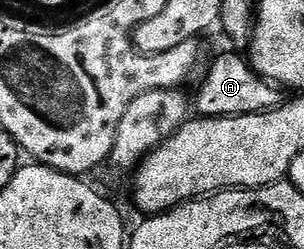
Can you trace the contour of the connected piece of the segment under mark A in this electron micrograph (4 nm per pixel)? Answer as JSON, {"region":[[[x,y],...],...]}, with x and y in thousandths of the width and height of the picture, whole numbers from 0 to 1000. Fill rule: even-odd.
{"region":[[[776,209],[757,213],[763,217],[717,221],[701,241],[697,269],[674,289],[671,317],[645,361],[645,394],[638,378],[641,454],[661,474],[753,474],[822,466],[918,426],[928,406],[924,349],[842,293],[813,229]]]}

